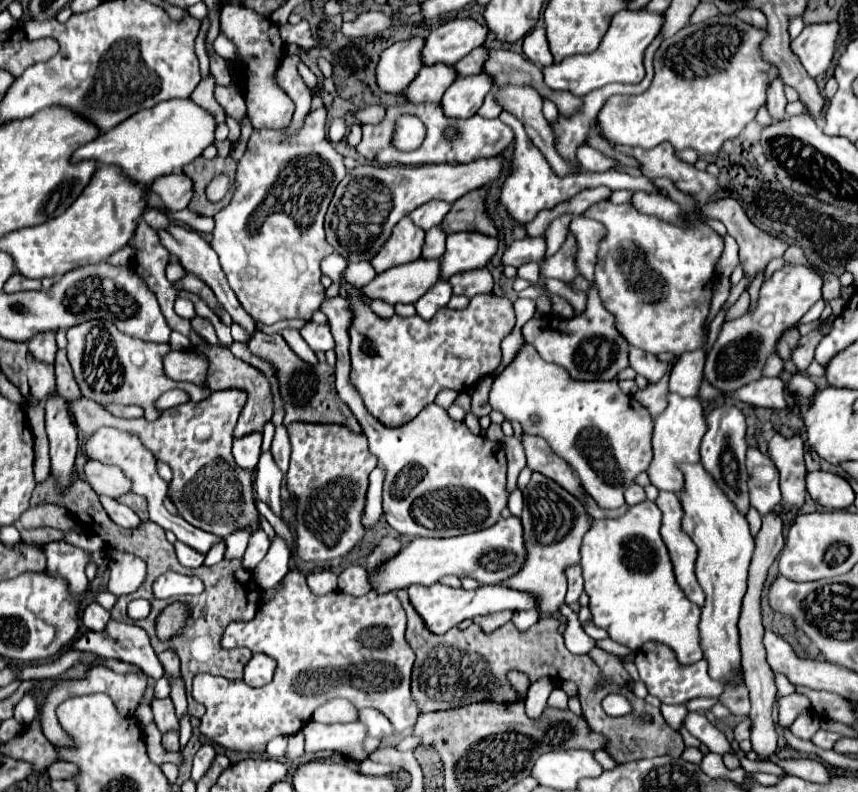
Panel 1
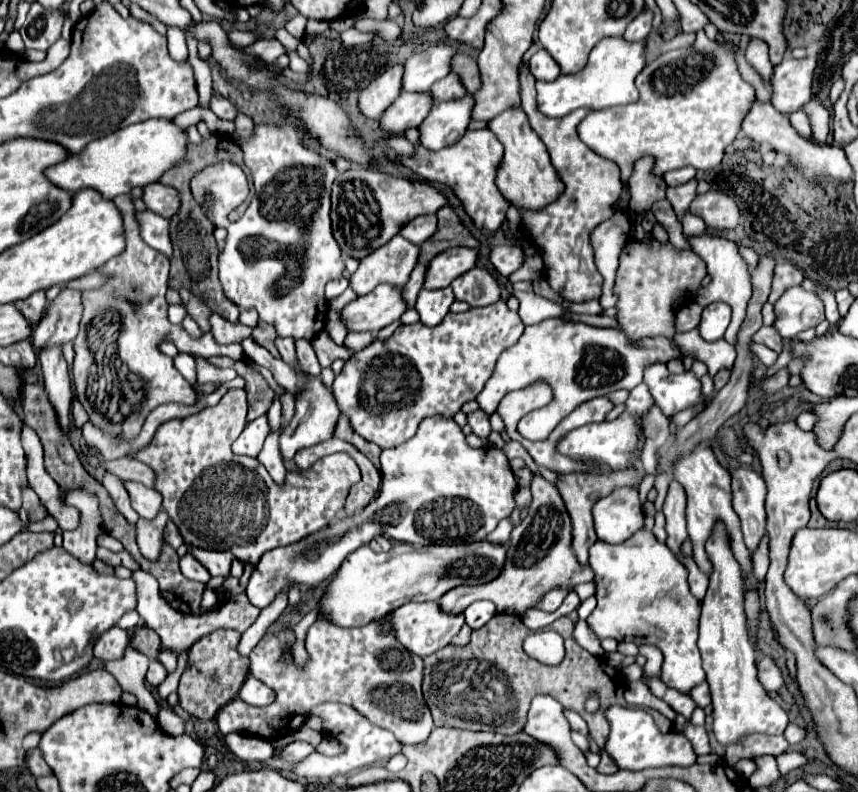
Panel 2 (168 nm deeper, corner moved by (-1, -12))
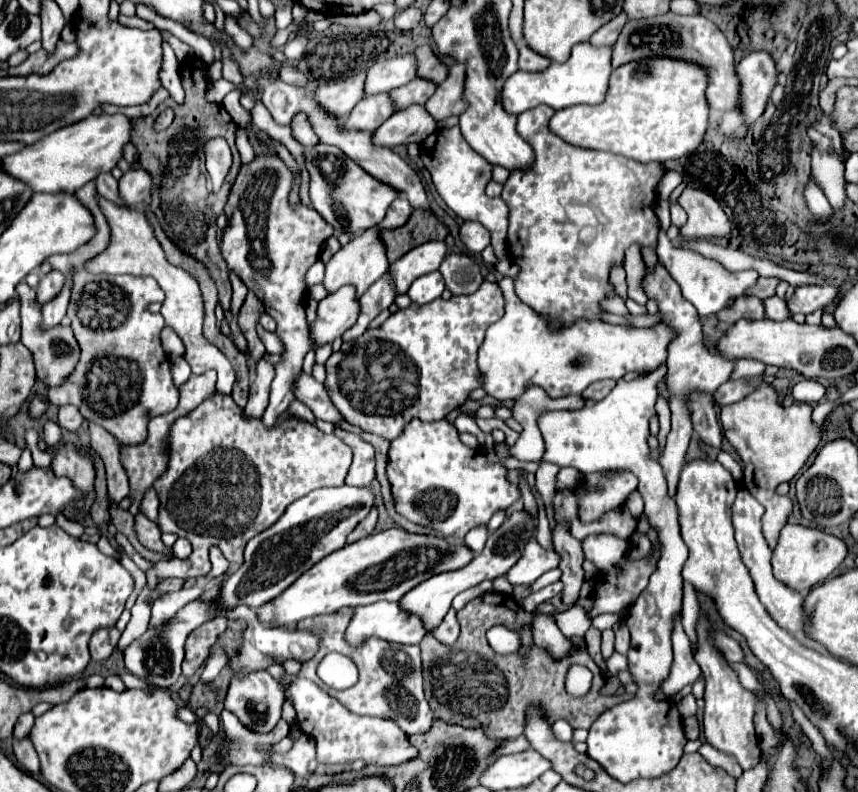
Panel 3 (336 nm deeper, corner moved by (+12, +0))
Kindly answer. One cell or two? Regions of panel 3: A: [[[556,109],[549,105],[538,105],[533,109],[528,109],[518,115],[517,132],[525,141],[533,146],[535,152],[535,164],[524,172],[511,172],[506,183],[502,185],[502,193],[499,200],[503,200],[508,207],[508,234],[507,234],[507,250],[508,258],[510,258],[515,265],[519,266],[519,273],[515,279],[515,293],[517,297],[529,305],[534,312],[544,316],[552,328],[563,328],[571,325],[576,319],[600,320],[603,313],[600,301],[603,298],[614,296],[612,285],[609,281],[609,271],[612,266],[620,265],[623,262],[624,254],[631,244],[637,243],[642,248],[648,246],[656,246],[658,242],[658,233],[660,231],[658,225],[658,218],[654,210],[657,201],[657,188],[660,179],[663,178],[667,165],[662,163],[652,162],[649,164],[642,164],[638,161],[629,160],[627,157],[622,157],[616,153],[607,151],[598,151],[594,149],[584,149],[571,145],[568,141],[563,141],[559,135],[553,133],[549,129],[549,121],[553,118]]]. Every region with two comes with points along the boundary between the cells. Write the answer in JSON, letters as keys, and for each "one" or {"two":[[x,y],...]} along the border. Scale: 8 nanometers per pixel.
{"A":"one"}

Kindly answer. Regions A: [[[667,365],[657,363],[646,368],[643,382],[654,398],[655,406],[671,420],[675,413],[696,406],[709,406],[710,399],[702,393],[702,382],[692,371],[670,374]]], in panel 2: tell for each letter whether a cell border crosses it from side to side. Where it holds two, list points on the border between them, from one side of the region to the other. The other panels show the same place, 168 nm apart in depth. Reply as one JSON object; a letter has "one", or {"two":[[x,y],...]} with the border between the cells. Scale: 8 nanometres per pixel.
{"A":"one"}

